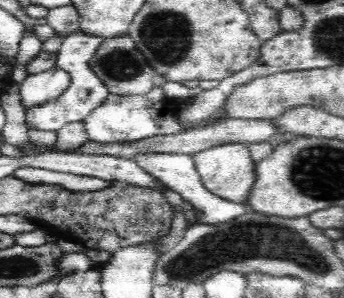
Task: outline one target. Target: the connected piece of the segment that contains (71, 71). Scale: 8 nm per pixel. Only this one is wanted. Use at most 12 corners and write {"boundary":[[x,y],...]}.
{"boundary":[[62,37],[54,70],[70,83],[27,109],[28,131],[84,121],[109,94],[89,69],[101,37]]}

